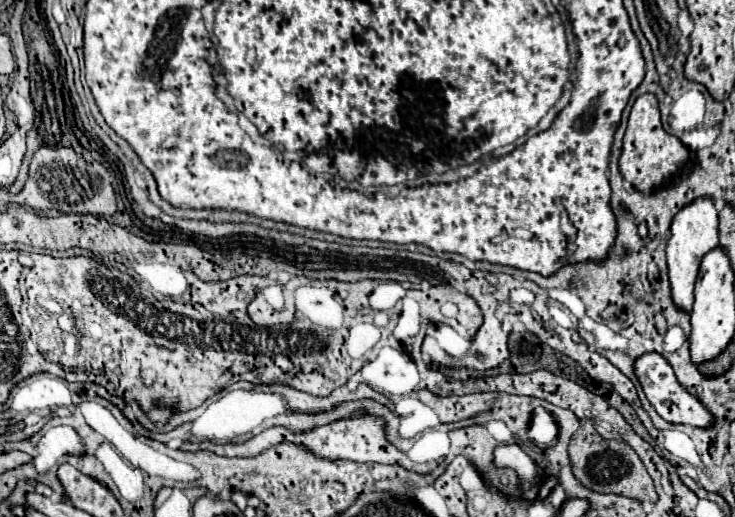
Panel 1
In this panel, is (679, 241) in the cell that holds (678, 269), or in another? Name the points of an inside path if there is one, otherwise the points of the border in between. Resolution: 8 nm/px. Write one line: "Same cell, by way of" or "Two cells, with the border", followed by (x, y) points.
Same cell, by way of (683, 255)

